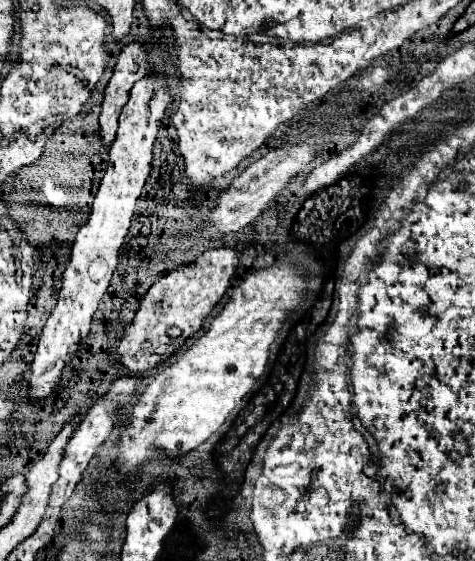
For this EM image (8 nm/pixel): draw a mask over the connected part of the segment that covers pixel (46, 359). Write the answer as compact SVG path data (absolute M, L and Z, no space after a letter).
M150 74L140 82L136 82L130 92L128 104L120 114L118 136L108 150L110 160L104 178L100 182L100 190L92 202L90 218L86 224L80 226L76 234L70 252L70 262L64 270L62 288L58 292L58 304L52 310L50 318L46 320L38 340L38 350L32 362L32 378L30 378L30 396L34 398L50 396L56 390L62 368L76 356L82 336L88 336L92 316L116 270L120 246L128 234L136 200L140 198L140 192L150 174L152 144L156 142L160 120L166 108L172 104L170 94L166 94L166 82L168 78L156 74Z

